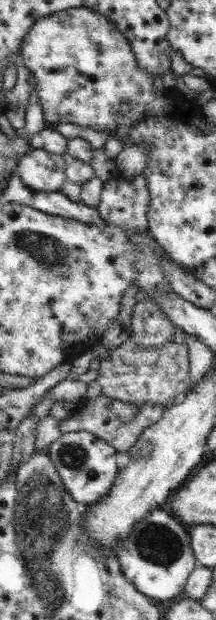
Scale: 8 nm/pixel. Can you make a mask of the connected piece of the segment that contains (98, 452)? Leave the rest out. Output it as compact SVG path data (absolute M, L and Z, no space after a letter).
M74 431L61 433L60 439L49 448L52 464L63 479L63 484L74 496L80 510L88 505L96 505L112 490L112 485L119 473L116 464L116 449L95 433Z

